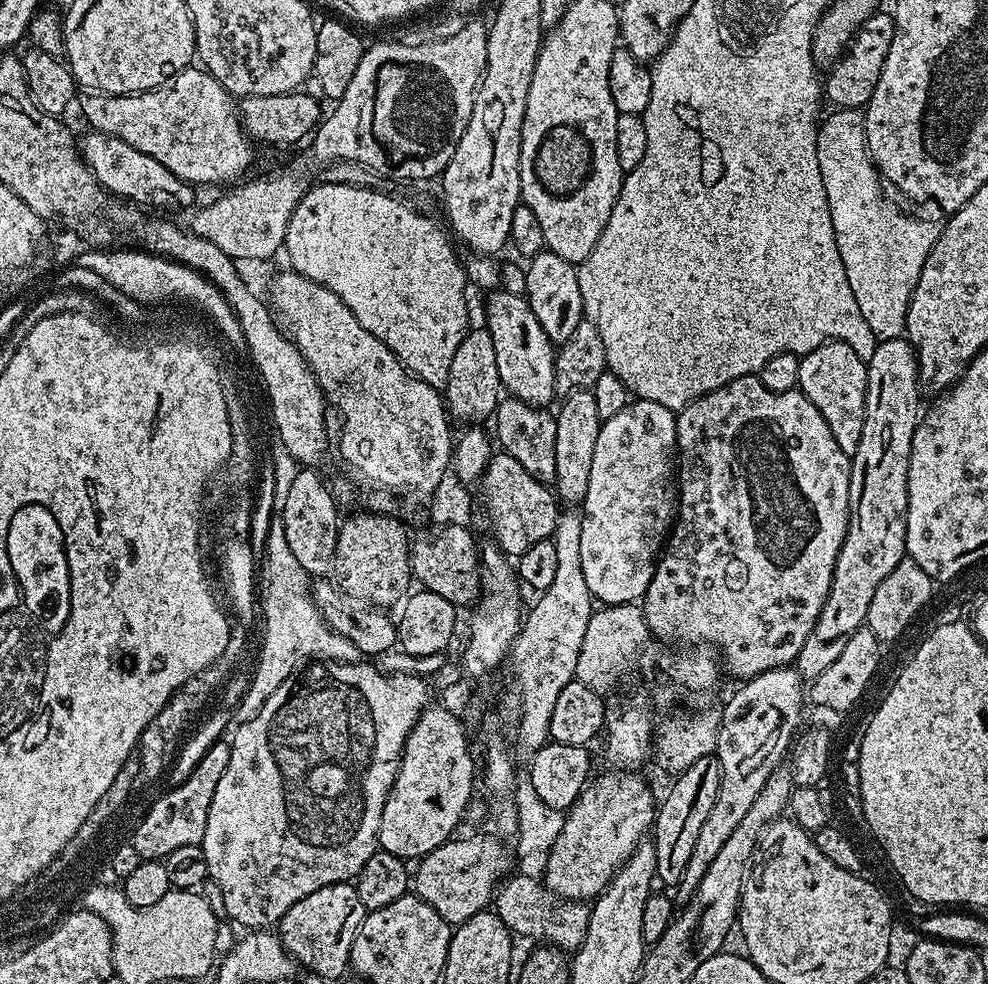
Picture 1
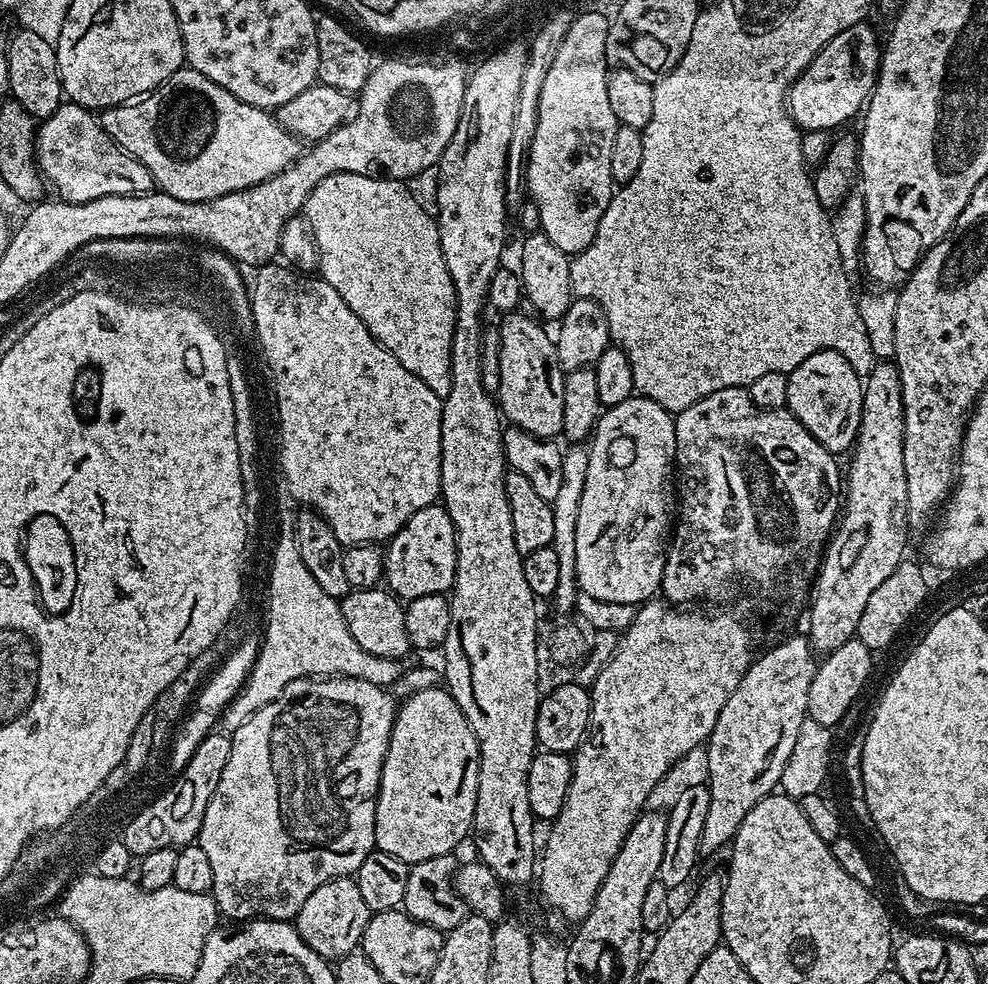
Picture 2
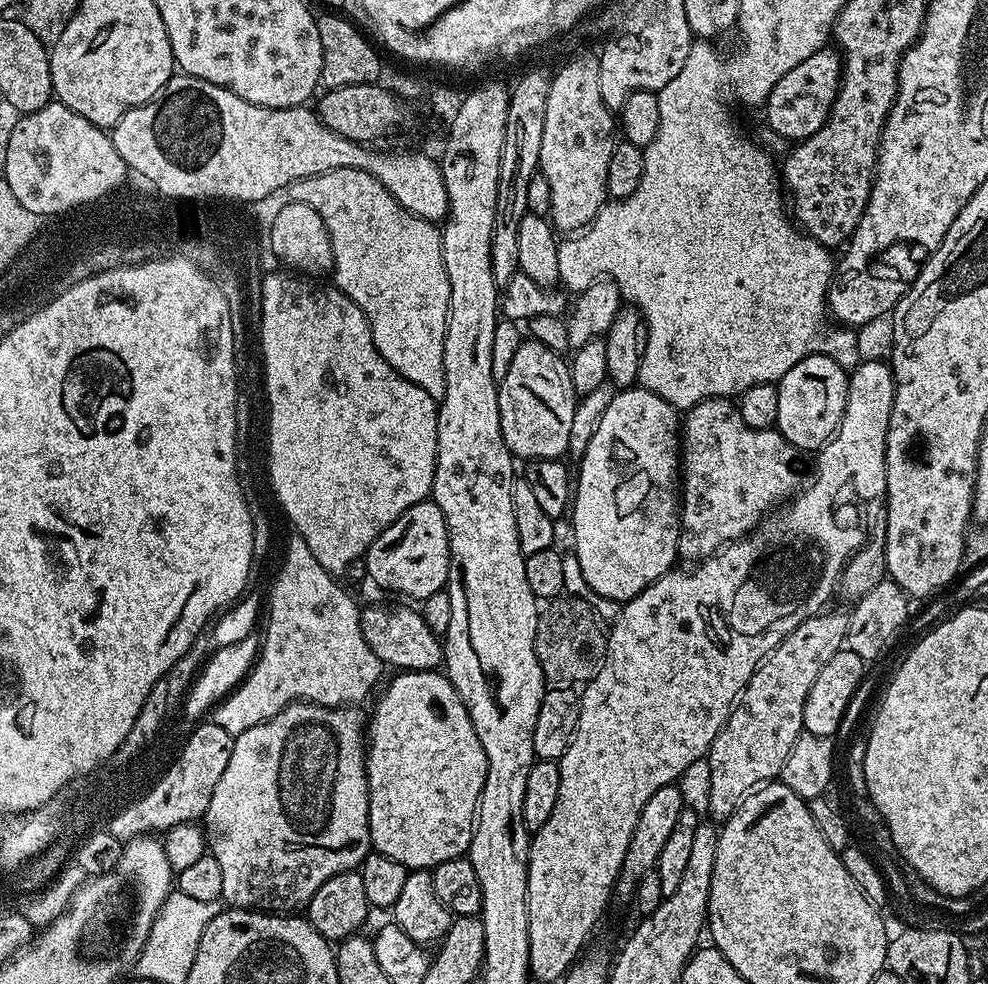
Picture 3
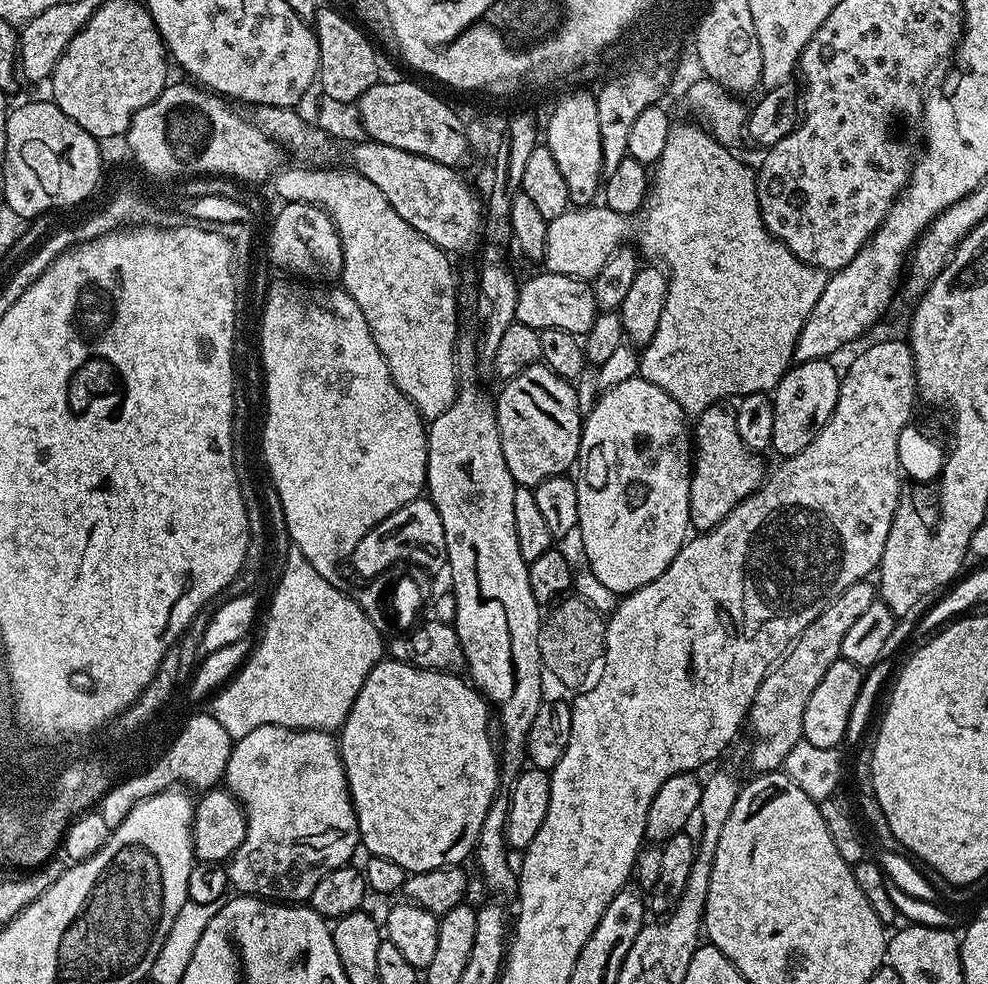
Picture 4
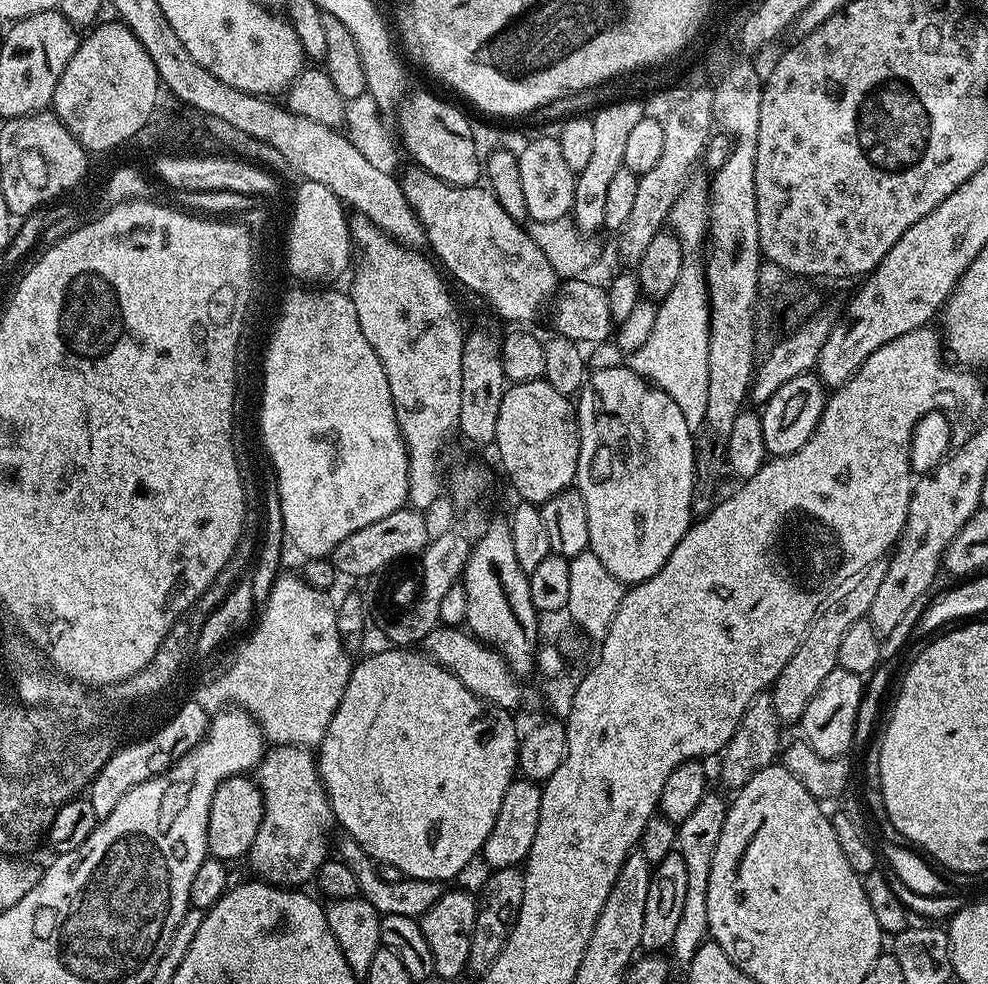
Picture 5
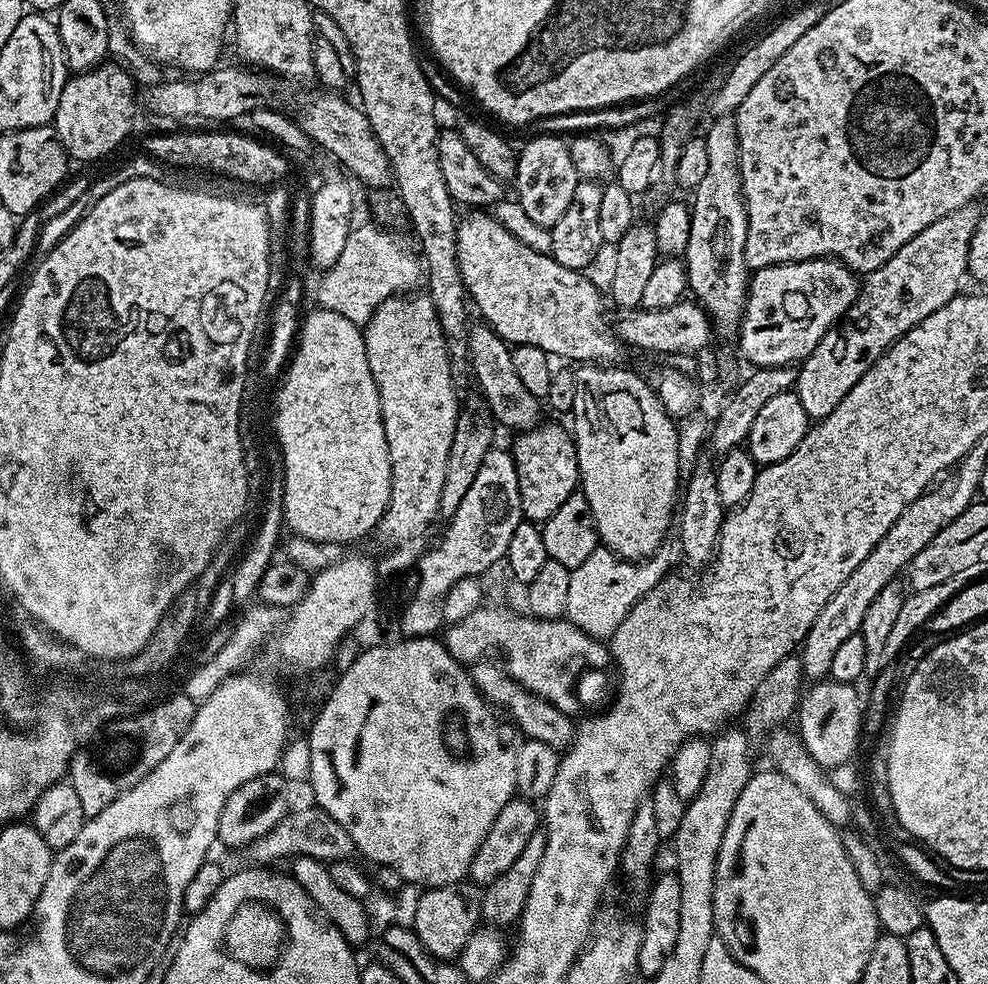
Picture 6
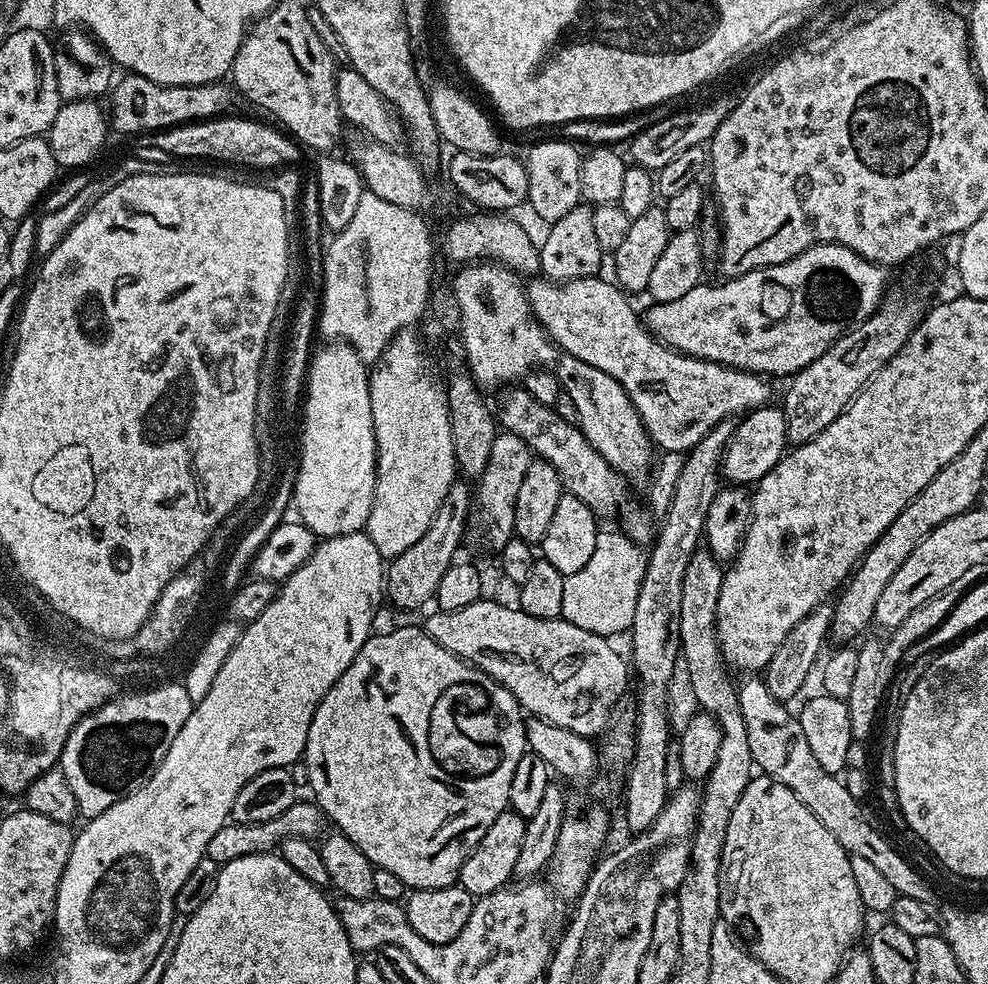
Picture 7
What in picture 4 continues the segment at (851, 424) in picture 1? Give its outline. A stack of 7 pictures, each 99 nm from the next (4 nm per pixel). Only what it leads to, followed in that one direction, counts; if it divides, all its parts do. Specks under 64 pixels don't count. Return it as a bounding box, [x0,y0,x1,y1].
[771,359,842,458]

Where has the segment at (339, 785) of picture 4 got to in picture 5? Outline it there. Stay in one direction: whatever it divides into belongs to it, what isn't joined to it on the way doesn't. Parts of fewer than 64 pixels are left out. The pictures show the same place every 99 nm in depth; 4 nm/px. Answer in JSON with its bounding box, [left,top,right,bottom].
[246,744,334,890]

